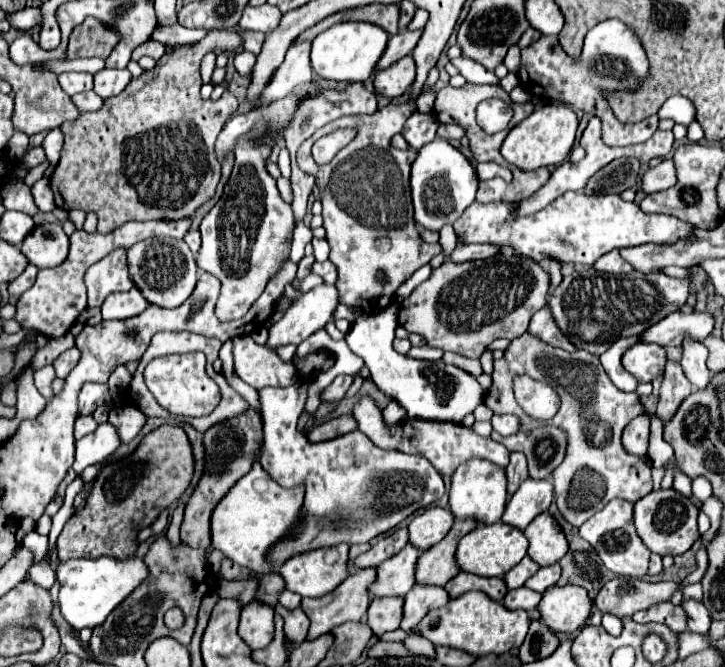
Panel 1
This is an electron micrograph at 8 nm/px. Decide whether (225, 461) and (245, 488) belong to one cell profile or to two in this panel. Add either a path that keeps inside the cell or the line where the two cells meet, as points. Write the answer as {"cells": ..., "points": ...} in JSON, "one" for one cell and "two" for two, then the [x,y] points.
{"cells":"two","points":[[211,549],[210,521],[212,511],[222,500],[222,497],[236,484],[236,481],[239,481],[246,473],[250,472],[257,452],[261,451]]}

